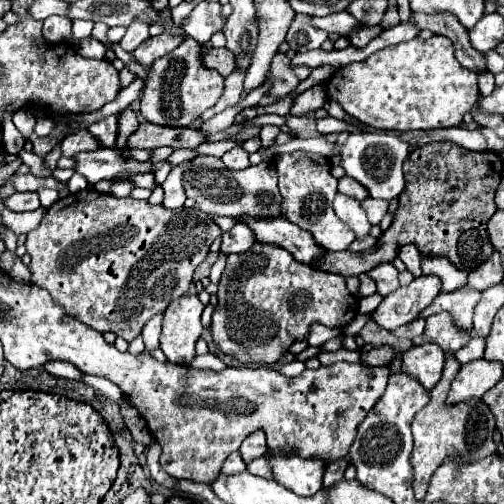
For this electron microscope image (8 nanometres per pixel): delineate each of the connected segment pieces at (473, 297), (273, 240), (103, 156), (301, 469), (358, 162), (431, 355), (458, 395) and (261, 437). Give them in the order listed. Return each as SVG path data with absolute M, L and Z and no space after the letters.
M463 285L461 289L451 291L451 293L443 293L443 291L441 291L441 293L433 299L433 303L419 313L419 317L429 317L429 315L433 315L433 313L447 311L447 313L451 313L453 323L455 323L457 329L461 329L461 331L471 331L471 329L473 329L471 317L473 317L473 309L475 309L479 297L481 297L481 293L475 291L475 289L469 287L469 285Z
M243 215L239 217L239 221L249 225L249 229L255 235L255 241L287 249L301 263L309 265L309 261L313 261L317 253L325 253L325 249L317 249L317 245L313 245L313 237L309 237L309 233L297 229L297 225L285 221L285 217L259 219L259 217Z
M113 149L77 153L73 161L75 161L75 171L81 173L91 185L95 185L101 179L119 179L119 177L125 177L127 173L153 169L153 163L139 163L135 159L125 161Z
M269 453L265 457L273 469L275 481L291 489L293 493L301 497L311 497L321 489L323 473L325 473L323 461L301 459L297 455L285 457L281 453Z
M351 133L347 143L341 151L341 167L349 177L359 181L369 197L373 199L385 199L393 201L397 199L405 189L405 177L403 177L403 161L409 155L409 145L403 139L391 137L391 135L371 135L371 133Z
M427 343L427 345L411 347L403 355L401 369L403 369L403 373L417 377L417 381L427 391L431 391L437 385L437 381L441 379L443 363L445 363L445 353L439 349L439 345Z
M477 359L471 363L461 365L451 391L447 395L447 405L457 405L467 399L479 399L483 393L487 393L499 379L501 379L503 367L499 361L485 361Z
M261 431L251 433L251 435L243 441L243 445L239 447L239 453L241 453L245 465L249 465L249 463L251 463L253 459L257 459L257 457L263 457L263 455L267 453L265 433L261 433Z

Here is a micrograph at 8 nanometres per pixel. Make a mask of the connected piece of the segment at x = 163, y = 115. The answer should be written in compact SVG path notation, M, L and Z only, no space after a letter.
M185 37L181 47L155 61L141 95L141 115L149 123L167 127L189 127L205 109L213 107L221 97L223 77L201 65L201 45Z

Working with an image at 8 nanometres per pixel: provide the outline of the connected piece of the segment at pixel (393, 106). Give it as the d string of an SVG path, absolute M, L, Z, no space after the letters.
M433 35L431 39L415 37L411 41L385 47L361 63L339 67L327 81L325 91L331 101L337 101L347 115L359 119L361 123L367 123L377 129L397 131L439 129L459 125L463 121L463 115L469 113L479 99L477 73L461 67L461 63L453 57L453 43L441 35Z

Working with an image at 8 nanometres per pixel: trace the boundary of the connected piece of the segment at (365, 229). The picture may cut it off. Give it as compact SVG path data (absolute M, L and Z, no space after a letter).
M337 193L335 201L333 201L333 209L335 209L337 217L341 221L345 221L357 233L357 237L367 237L369 235L371 225L367 221L367 213L361 209L357 199L351 199L347 195Z

